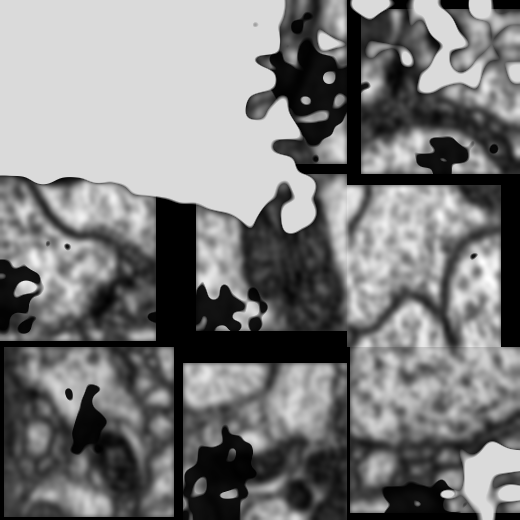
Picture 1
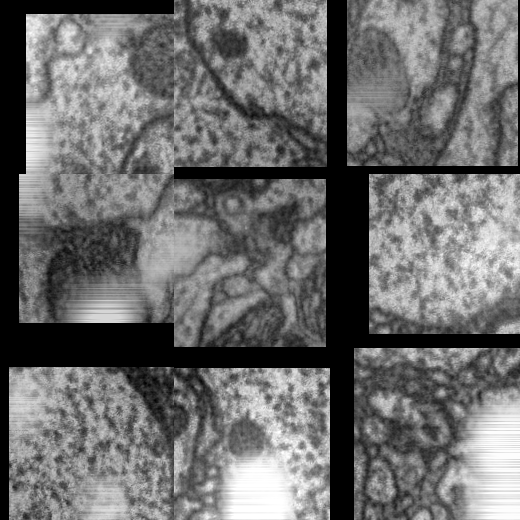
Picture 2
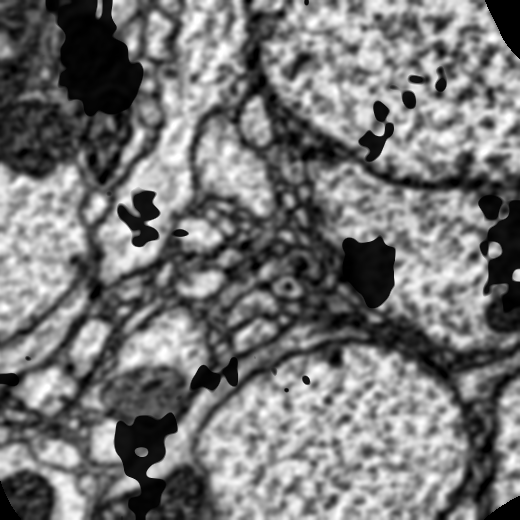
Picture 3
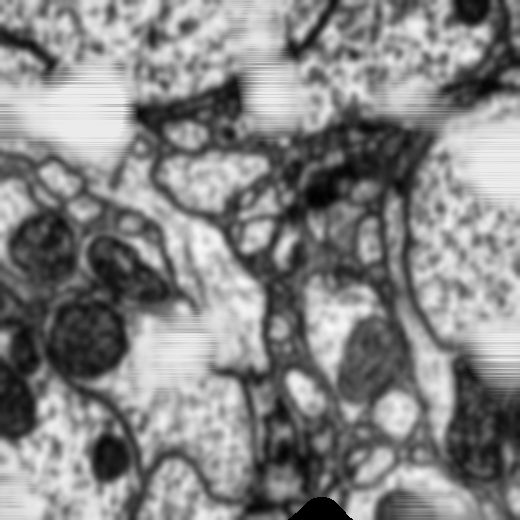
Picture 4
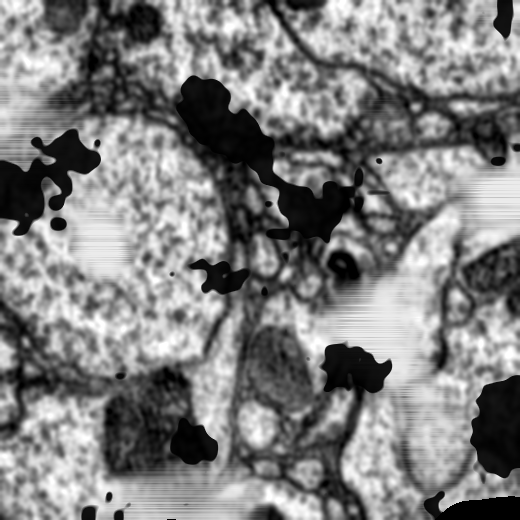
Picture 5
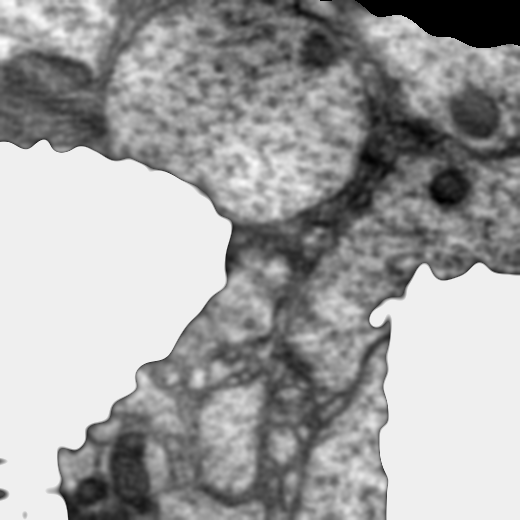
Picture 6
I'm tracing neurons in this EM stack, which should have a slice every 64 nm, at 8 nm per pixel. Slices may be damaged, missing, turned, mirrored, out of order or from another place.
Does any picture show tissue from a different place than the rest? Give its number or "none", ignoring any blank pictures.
none

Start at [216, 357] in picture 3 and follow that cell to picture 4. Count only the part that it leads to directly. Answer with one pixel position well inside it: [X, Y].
[376, 273]

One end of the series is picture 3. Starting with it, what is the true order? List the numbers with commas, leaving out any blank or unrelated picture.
3, 4, 2, 5, 6, 1

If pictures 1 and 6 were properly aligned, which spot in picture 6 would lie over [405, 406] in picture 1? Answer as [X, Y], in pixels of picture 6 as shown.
[337, 487]

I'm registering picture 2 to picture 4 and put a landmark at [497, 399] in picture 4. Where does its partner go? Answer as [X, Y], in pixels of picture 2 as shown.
[99, 268]

